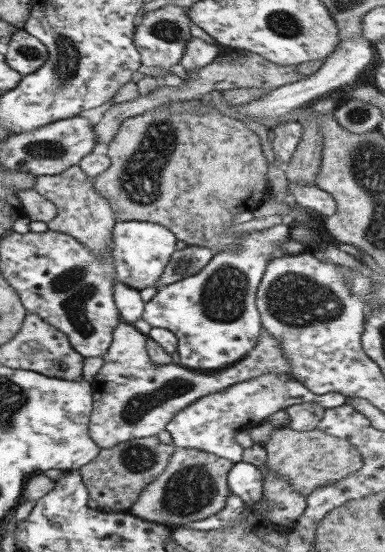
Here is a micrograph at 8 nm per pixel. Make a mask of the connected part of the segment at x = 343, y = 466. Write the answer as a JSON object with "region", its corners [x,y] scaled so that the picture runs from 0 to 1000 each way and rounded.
{"region":[[[743,774],[717,775],[701,795],[683,804],[694,817],[688,846],[704,857],[740,864],[761,888],[795,900],[823,882],[862,879],[943,842],[938,821],[919,804],[816,775],[805,781],[774,781]]]}

